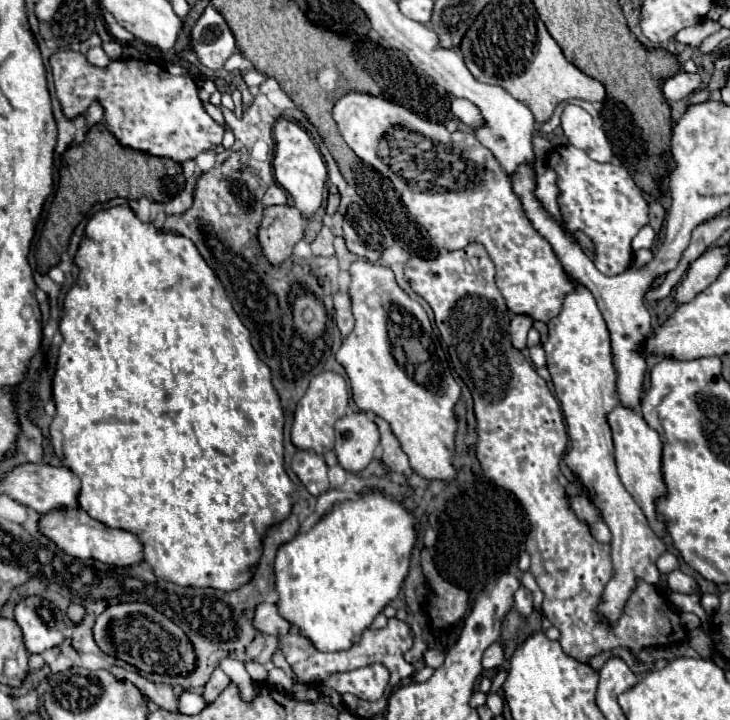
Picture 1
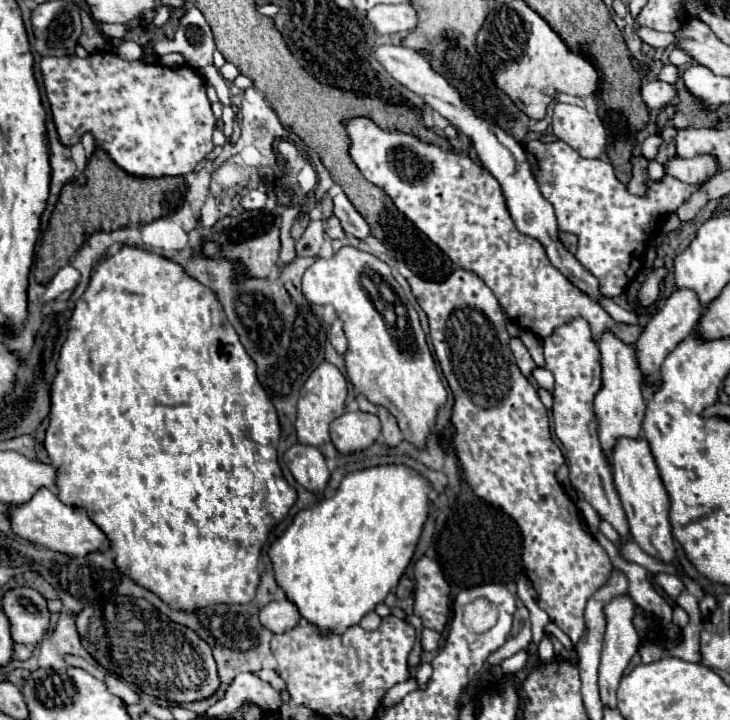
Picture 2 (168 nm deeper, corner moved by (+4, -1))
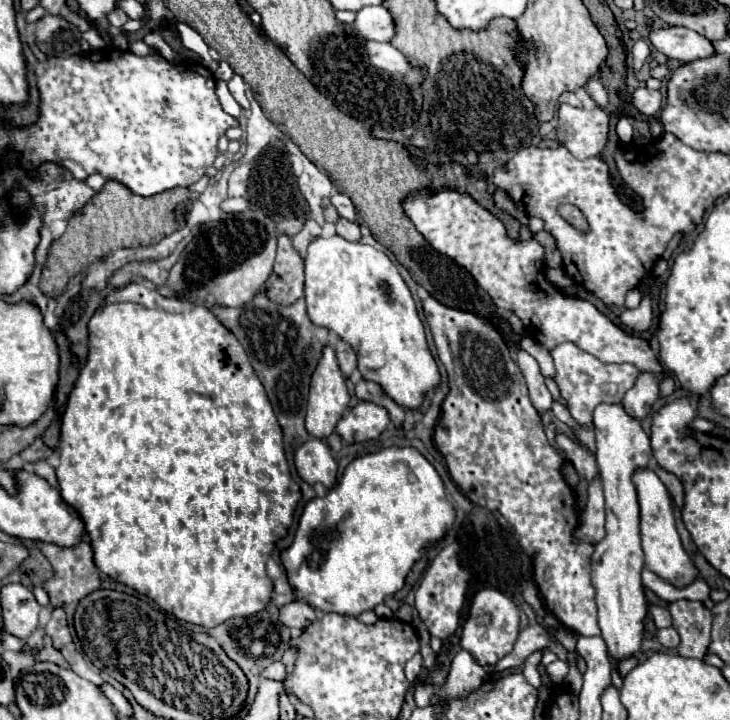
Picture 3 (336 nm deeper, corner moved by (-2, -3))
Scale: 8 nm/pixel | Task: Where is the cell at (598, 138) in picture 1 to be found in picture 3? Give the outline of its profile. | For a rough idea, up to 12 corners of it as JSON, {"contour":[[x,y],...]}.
{"contour":[[558,108],[558,142],[576,158],[600,156],[602,108]]}

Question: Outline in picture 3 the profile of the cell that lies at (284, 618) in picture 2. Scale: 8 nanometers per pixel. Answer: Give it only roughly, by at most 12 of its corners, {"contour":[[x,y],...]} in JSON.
{"contour":[[302,600],[280,608],[280,622],[304,630],[316,610]]}

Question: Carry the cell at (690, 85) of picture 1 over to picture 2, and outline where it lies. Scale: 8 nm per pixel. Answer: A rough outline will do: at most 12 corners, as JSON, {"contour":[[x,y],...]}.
{"contour":[[654,80],[642,86],[648,108],[662,108],[678,96],[676,86]]}

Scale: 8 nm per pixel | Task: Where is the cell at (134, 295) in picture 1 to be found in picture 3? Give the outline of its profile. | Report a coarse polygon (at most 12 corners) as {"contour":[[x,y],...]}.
{"contour":[[110,294],[60,428],[106,576],[266,608],[300,488],[208,308]]}

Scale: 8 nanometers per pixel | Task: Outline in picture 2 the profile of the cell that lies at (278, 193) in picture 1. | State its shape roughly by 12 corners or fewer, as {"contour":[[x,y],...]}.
{"contour":[[250,190],[242,198],[246,210],[266,206],[266,192]]}

